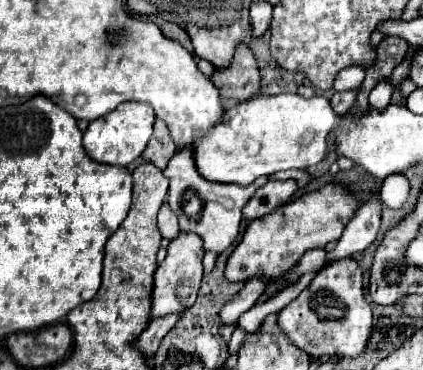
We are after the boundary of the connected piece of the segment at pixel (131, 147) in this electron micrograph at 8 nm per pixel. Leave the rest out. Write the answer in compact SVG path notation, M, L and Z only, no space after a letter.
M122 103L114 111L106 113L106 117L98 117L98 119L90 121L88 129L84 131L84 149L98 163L128 167L146 149L148 139L152 135L154 119L156 119L154 109L150 109L150 105L146 105L146 103Z

